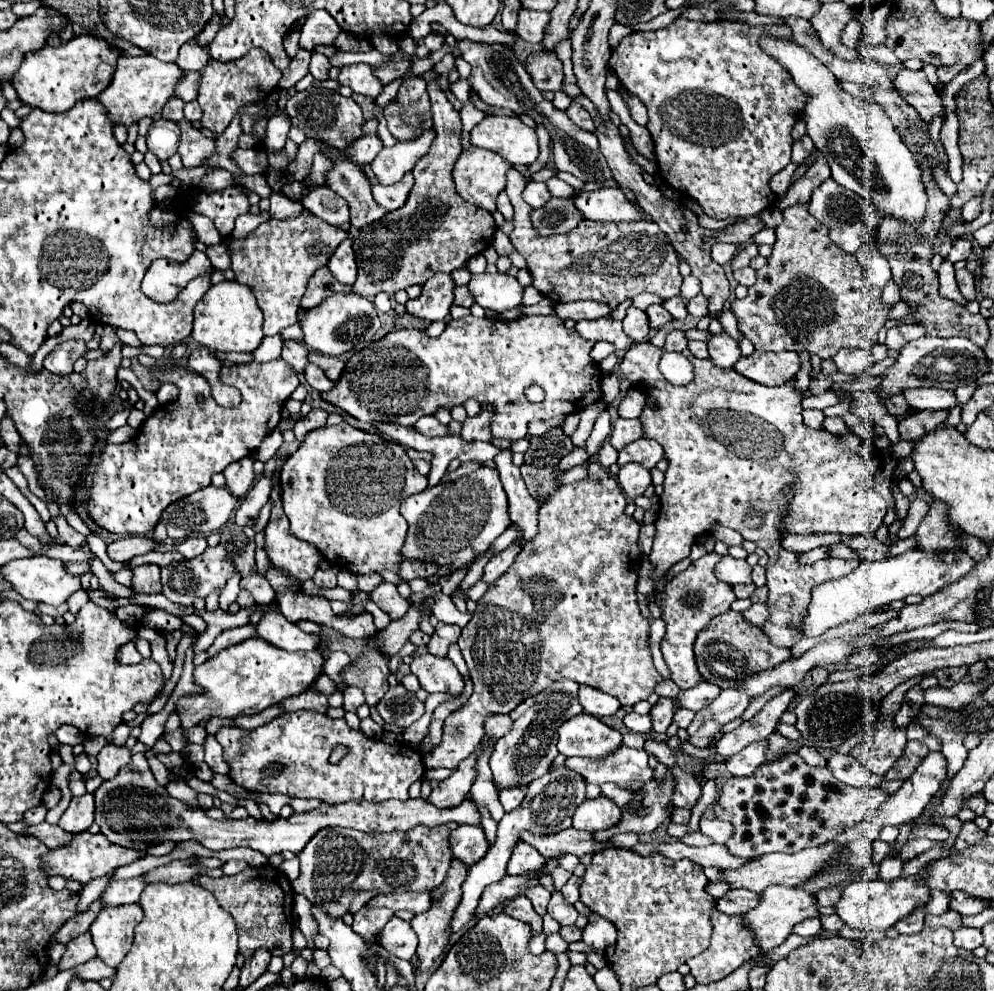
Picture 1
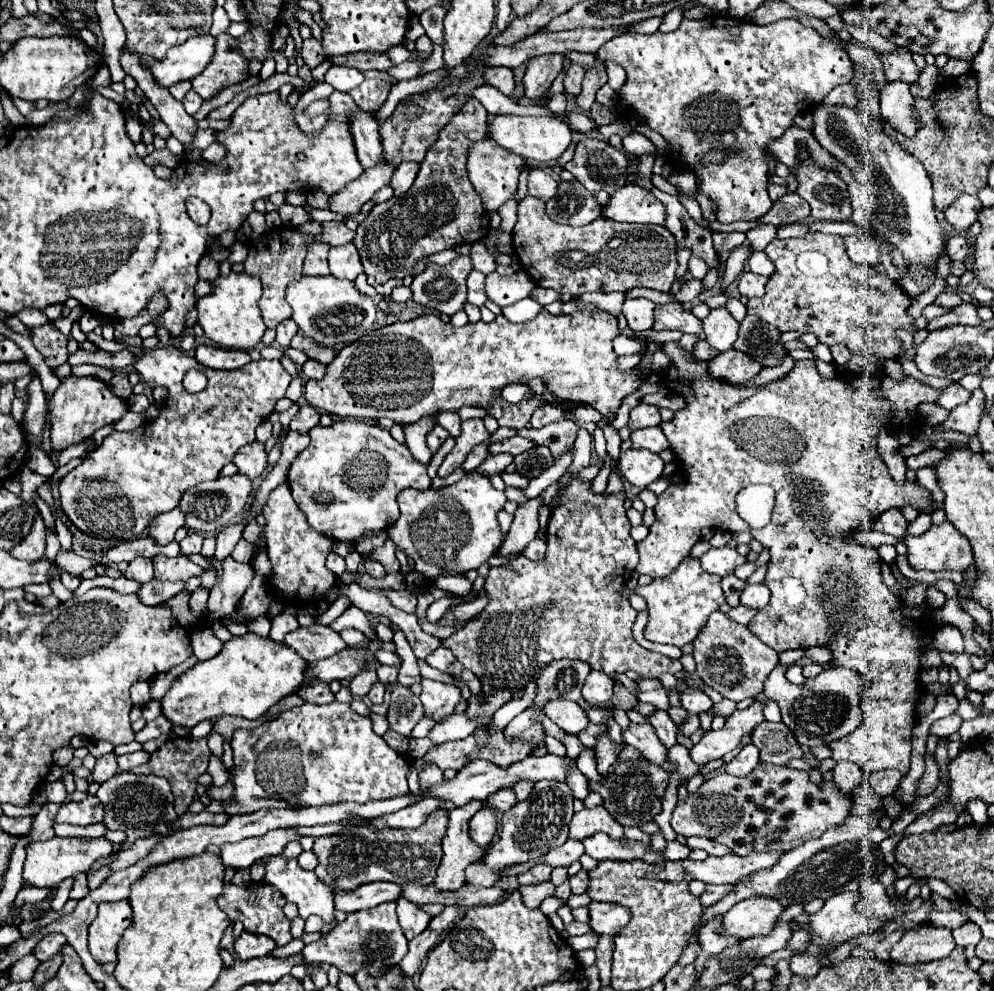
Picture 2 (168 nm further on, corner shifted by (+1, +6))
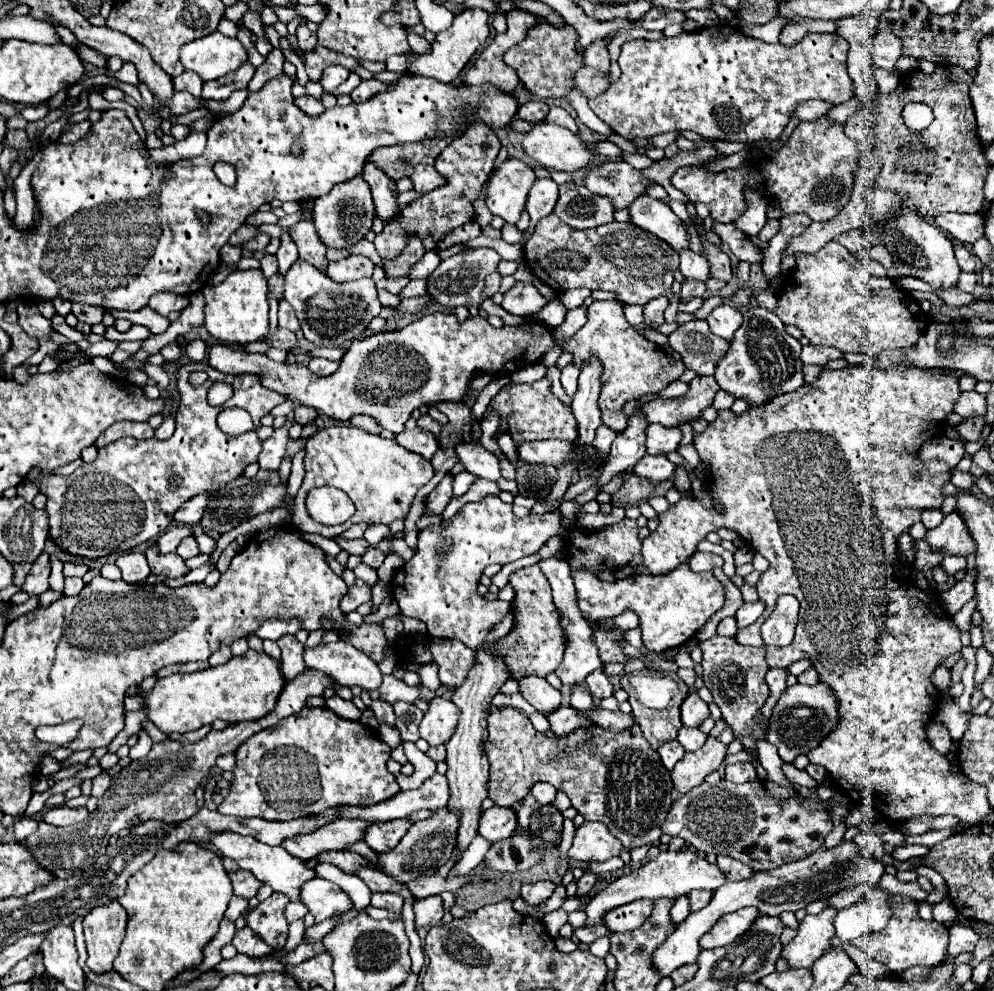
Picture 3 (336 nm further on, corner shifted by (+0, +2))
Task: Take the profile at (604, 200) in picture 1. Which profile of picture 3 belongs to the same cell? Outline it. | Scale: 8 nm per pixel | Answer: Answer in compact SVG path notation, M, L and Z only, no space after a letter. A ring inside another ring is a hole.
M640 196L630 206L630 216L632 216L634 224L638 224L646 232L662 238L676 252L690 246L688 226L662 200L654 200L650 196Z

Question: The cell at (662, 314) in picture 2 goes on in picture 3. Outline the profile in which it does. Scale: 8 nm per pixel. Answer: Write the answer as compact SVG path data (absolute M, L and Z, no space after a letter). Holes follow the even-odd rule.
M692 320L674 330L668 338L686 368L698 376L714 376L714 366L730 348L730 340L712 334L706 320Z

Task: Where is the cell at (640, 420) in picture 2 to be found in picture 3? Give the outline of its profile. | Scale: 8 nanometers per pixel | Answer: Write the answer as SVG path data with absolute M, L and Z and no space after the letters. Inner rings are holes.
M696 376L684 396L678 398L658 398L646 404L644 412L648 422L662 426L680 426L702 416L702 410L712 406L716 392L720 390L714 376Z

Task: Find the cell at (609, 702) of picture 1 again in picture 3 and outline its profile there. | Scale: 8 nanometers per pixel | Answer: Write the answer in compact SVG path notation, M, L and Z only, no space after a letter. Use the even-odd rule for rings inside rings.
M602 668L590 672L590 676L586 678L586 686L588 686L588 690L590 690L590 694L592 694L594 698L608 698L608 696L612 696L612 692L614 692L612 682L608 680L608 676L604 674Z

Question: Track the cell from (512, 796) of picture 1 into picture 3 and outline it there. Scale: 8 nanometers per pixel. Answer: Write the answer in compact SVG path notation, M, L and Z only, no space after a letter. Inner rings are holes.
M534 784L530 792L540 804L552 804L556 798L556 788L550 788L550 784Z

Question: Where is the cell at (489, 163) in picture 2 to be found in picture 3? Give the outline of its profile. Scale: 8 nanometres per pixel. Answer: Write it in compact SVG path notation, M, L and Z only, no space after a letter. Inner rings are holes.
M508 158L496 172L490 174L486 204L492 214L516 224L526 208L526 198L536 180L534 170L516 158Z

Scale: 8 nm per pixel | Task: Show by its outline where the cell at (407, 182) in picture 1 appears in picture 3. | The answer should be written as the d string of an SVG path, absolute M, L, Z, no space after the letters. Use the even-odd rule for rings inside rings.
M418 164L418 168L414 170L414 176L410 176L410 178L414 182L414 190L420 194L432 192L434 188L440 188L442 184L446 184L442 174L438 174L438 170L434 166L426 166L426 164Z

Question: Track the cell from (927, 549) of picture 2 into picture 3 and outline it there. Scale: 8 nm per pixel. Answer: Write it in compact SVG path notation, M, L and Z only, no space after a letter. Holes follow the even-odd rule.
M958 510L944 516L940 526L928 530L926 540L932 548L944 552L944 556L970 556L976 548L976 542Z

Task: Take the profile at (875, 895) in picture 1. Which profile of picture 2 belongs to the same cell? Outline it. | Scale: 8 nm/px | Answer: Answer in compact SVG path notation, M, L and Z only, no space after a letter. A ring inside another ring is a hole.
M841 892L825 900L825 906L811 916L811 942L821 946L841 944L861 934L873 934L885 918L865 918L859 908L859 892Z

